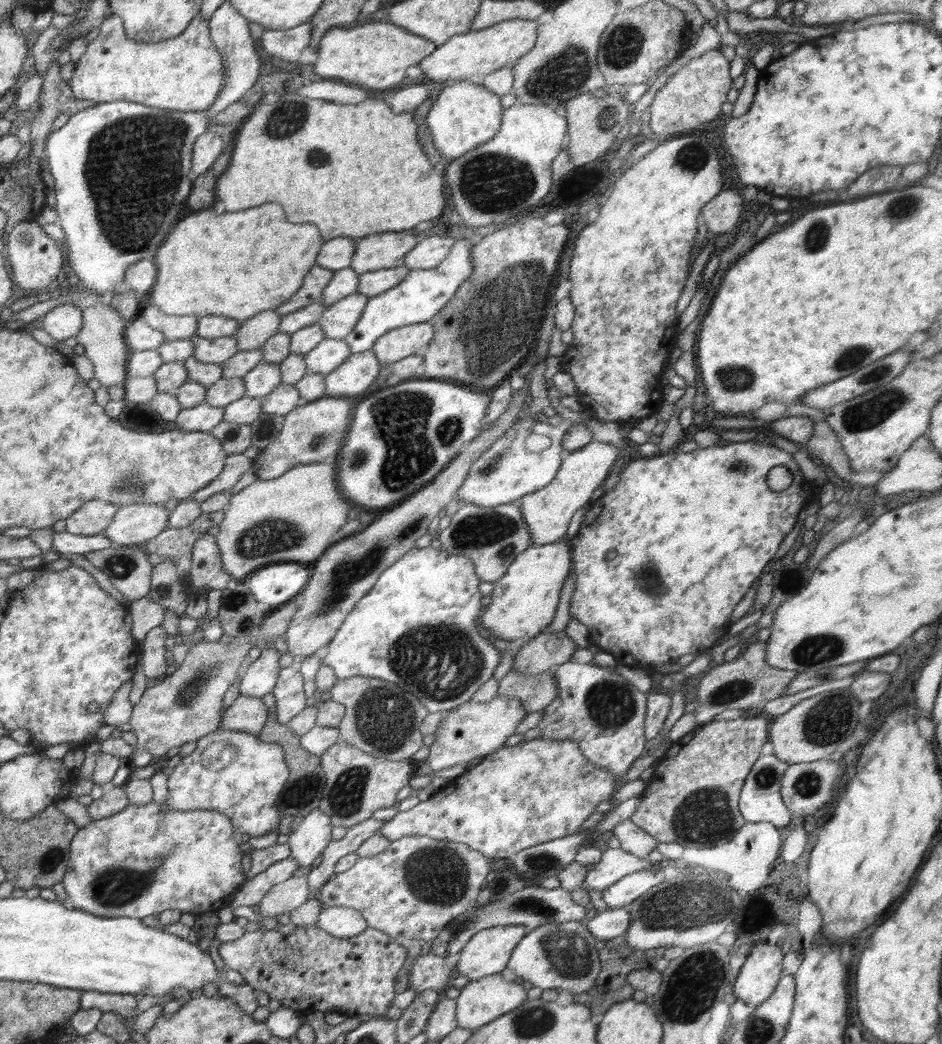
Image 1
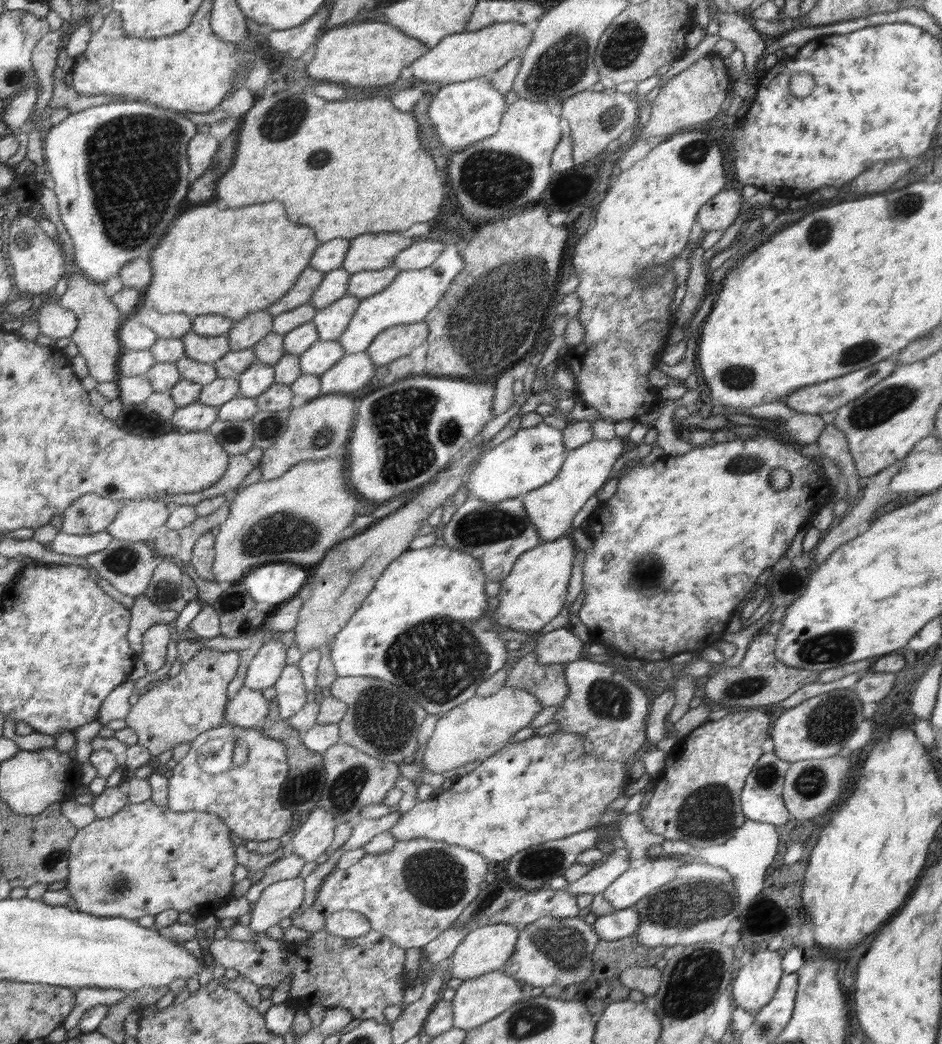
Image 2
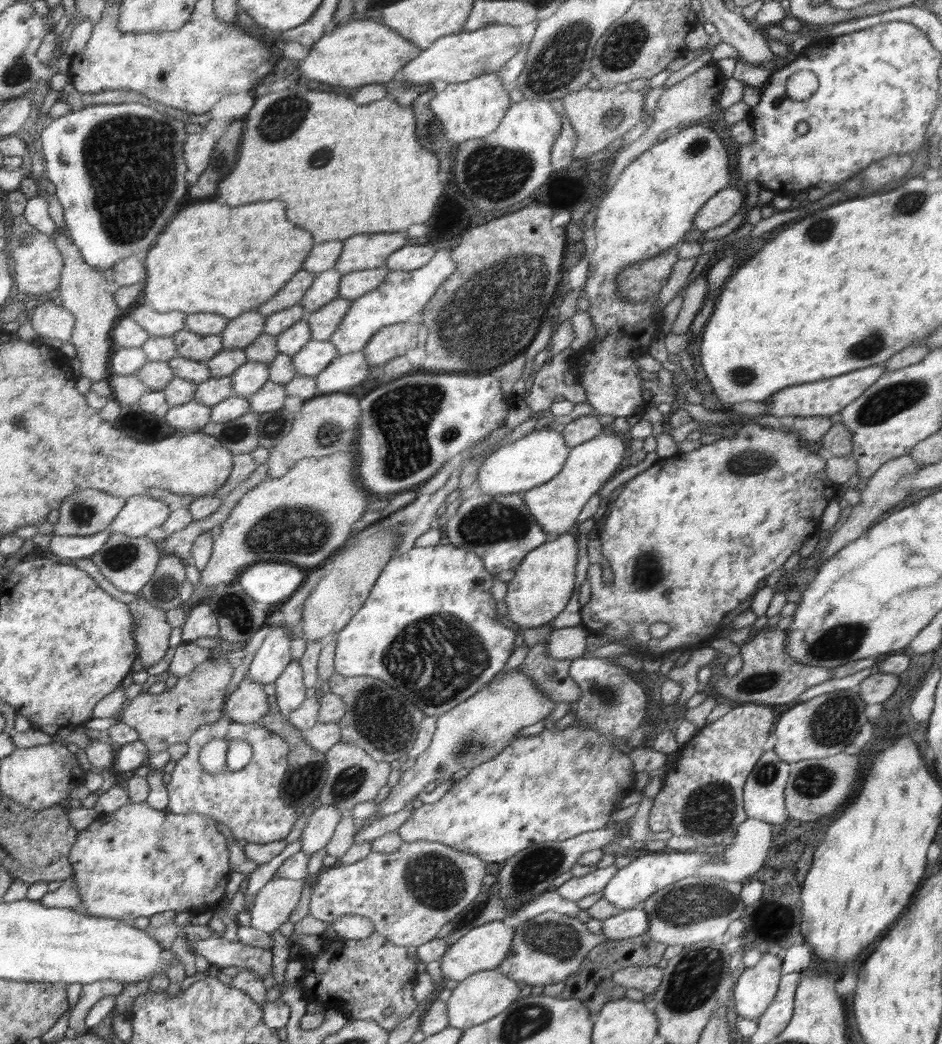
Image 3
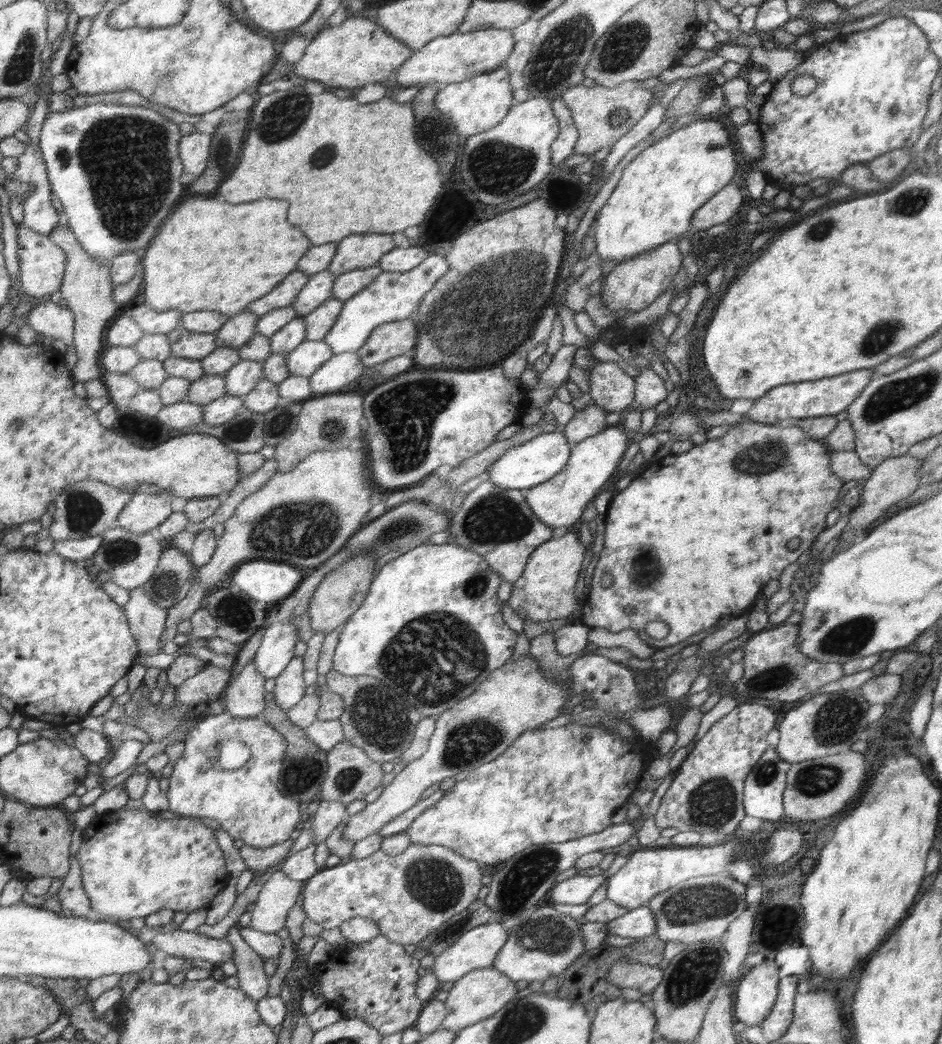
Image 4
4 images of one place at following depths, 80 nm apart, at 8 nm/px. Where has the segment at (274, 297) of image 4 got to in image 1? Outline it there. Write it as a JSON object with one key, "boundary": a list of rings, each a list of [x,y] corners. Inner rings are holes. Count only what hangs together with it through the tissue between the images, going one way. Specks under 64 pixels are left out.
{"boundary":[[[315,264],[304,277],[302,286],[298,288],[294,296],[290,297],[283,305],[277,306],[275,311],[285,315],[320,302],[326,286],[330,284],[334,276],[334,270],[328,270]]]}

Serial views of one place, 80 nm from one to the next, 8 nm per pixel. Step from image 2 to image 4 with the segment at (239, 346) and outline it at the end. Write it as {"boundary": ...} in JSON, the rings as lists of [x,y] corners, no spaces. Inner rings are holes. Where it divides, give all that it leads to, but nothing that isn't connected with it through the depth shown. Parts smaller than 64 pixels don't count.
{"boundary":[[[246,312],[235,314],[216,331],[216,346],[218,348],[238,349],[244,346],[256,332],[259,316]]]}

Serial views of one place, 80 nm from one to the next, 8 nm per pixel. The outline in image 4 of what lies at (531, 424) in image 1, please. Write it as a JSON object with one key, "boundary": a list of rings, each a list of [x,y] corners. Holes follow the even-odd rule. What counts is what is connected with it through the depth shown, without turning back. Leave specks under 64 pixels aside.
{"boundary":[[[560,429],[544,434],[538,434],[530,440],[512,447],[498,457],[496,462],[487,470],[482,479],[490,479],[497,487],[503,489],[531,489],[533,486],[542,485],[543,482],[550,481],[552,477],[558,476],[567,466],[568,456],[570,456],[570,446],[567,437]]]}

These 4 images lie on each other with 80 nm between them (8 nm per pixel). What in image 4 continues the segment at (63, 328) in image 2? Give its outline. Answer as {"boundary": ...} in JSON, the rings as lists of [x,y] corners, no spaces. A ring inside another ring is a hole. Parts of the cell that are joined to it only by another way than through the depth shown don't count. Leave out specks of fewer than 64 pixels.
{"boundary":[[[56,298],[44,304],[29,303],[28,324],[36,334],[42,333],[66,344],[68,365],[75,367],[78,356],[74,346],[75,312],[64,306]]]}

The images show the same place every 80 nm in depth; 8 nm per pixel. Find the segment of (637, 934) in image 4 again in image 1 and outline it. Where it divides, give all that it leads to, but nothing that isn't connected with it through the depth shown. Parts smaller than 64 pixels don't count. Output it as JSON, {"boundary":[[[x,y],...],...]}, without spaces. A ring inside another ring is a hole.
{"boundary":[[[627,907],[606,909],[587,921],[588,930],[597,940],[624,935],[630,926],[631,918]]]}

